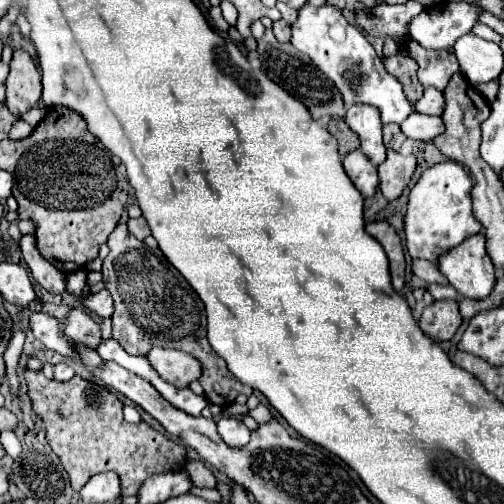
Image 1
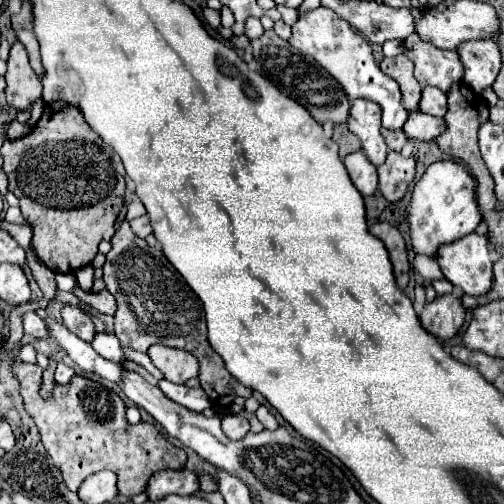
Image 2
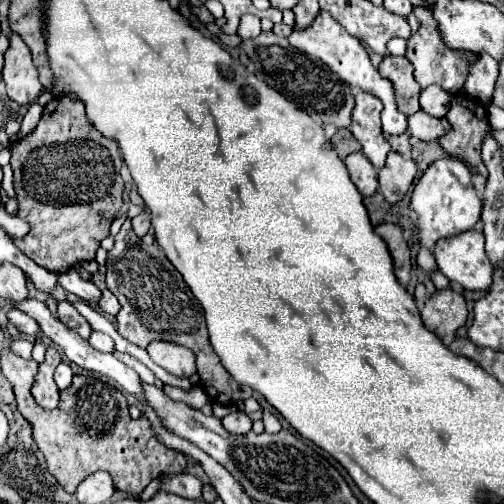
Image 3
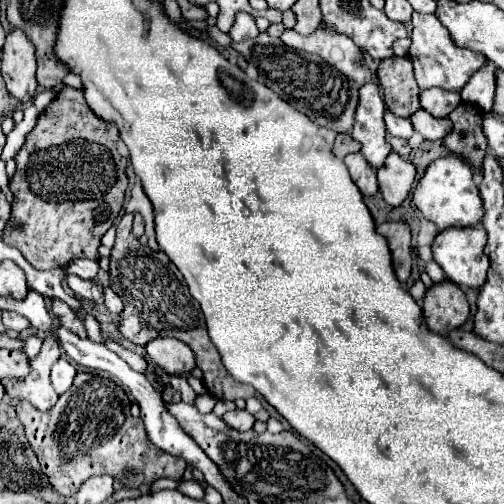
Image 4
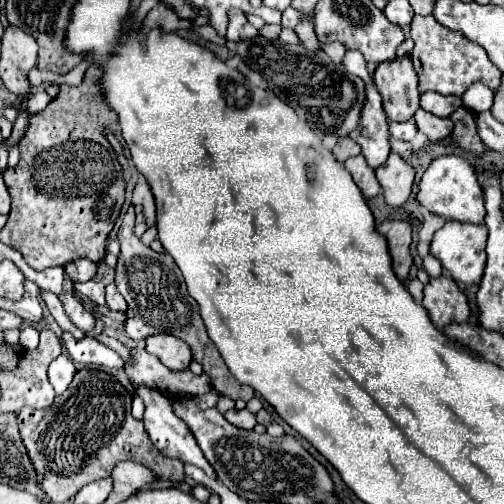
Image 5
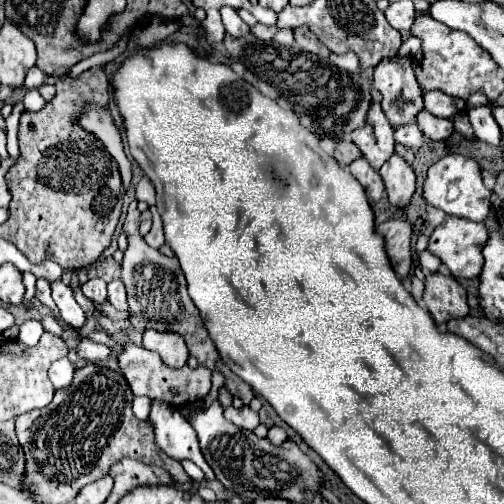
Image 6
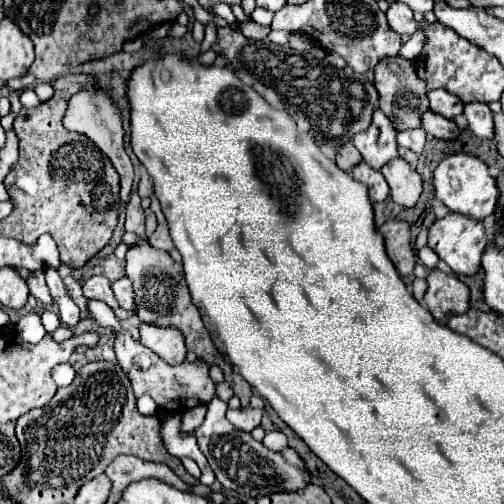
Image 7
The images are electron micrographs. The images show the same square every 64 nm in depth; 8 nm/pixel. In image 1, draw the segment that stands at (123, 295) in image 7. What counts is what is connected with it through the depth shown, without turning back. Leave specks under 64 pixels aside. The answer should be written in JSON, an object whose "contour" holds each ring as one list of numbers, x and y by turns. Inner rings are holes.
{"contour":[[84,269,70,272,67,276,67,290,69,293,78,295,81,294,85,285,85,277,87,274],[106,288,100,290,98,294,88,294,88,296,82,300,82,304,84,304,90,312,96,312,96,314,102,316,102,318,110,318,112,312,114,312,114,302,112,302,112,296,110,296,110,292,108,292]]}

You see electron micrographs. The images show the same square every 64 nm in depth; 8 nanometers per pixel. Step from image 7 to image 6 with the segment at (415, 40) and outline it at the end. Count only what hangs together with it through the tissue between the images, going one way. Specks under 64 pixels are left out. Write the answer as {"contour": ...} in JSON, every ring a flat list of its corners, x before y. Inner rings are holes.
{"contour":[[410,36,410,38,408,38,408,40,402,44,402,48,398,50,398,54,400,54,400,56,410,58,410,56,414,56,418,50,420,50,420,38]]}

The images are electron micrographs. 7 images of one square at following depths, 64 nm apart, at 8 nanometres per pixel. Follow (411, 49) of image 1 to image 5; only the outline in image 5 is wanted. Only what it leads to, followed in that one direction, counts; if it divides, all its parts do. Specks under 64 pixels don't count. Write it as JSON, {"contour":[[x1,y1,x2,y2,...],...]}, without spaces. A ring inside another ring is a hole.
{"contour":[[414,16,410,24,410,36,414,40,412,62,420,80,420,92,434,90,440,94,462,96,474,82,488,84,488,88,494,92,498,90,502,82,502,72,490,62,484,48,472,44,462,32,452,32,444,28,440,22,436,22,434,16]]}

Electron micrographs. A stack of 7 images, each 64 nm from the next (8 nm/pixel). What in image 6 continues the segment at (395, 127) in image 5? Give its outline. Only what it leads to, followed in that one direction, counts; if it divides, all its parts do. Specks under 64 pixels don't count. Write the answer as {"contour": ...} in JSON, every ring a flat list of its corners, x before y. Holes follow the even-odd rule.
{"contour":[[408,124,404,128,396,128,394,136,396,136,398,144,414,148,414,150,418,150,422,146,422,140,424,140,424,132,418,128,418,124]]}

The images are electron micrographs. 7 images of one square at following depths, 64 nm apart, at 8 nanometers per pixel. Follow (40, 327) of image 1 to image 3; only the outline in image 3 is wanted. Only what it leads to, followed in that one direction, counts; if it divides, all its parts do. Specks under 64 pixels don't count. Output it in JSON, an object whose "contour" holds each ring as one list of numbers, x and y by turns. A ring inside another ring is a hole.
{"contour":[[10,308,6,316,8,316,8,322,14,324,22,334,38,334,40,332,40,328,36,328,36,322,30,316,26,316,24,312,20,312,20,310]]}

